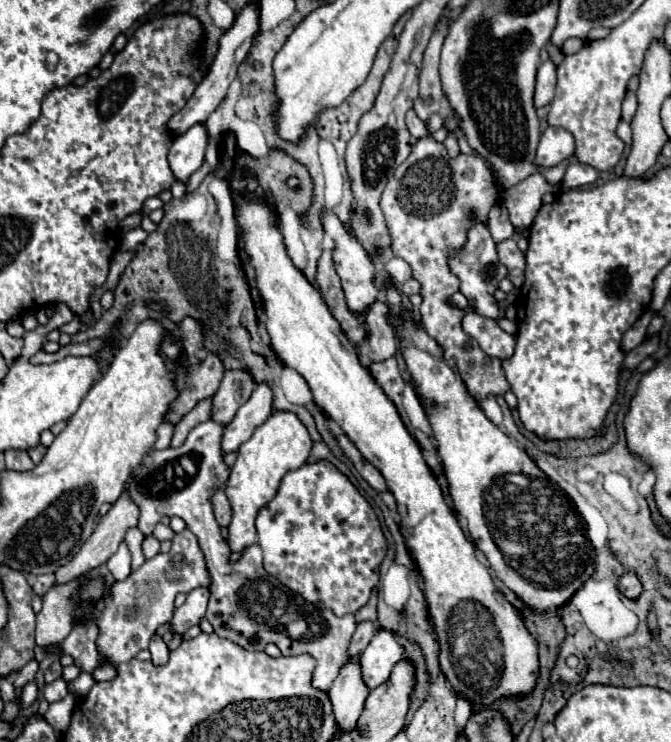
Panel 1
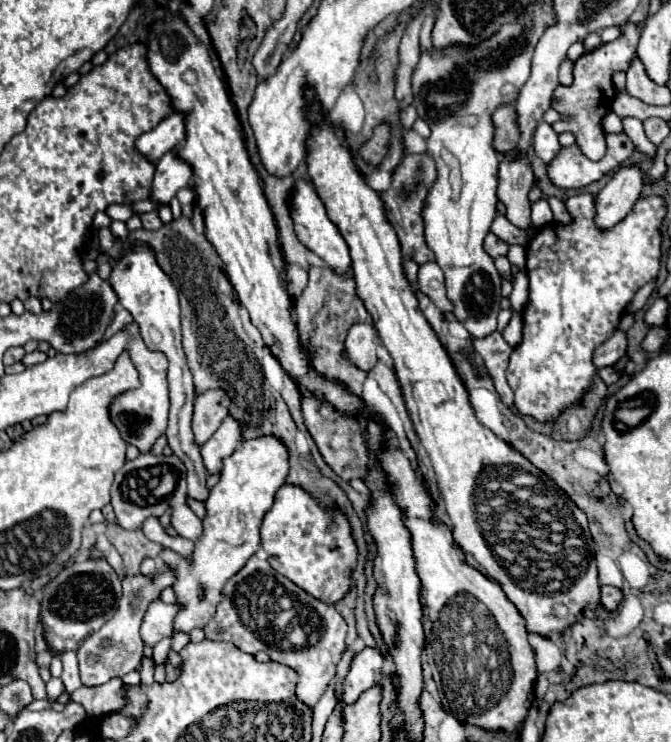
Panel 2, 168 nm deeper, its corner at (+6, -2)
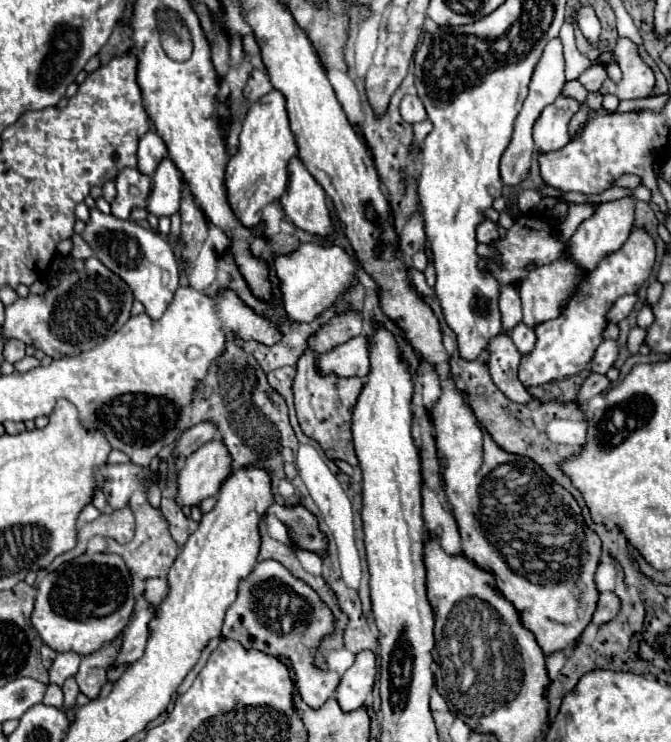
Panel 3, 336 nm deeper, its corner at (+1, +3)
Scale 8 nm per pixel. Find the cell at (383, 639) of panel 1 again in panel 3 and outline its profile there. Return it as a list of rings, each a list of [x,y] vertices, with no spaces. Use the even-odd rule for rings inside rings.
[[[360,651],[354,665],[342,675],[338,685],[338,705],[342,711],[354,711],[364,705],[372,693],[376,677],[376,655],[372,651]]]

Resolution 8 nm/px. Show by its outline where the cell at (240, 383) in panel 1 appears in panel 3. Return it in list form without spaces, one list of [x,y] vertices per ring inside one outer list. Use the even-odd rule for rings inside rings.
[[[202,421],[202,423],[196,423],[194,427],[190,427],[188,431],[184,431],[184,435],[180,437],[178,441],[178,447],[176,447],[176,453],[178,457],[188,457],[190,453],[194,453],[200,445],[212,441],[218,433],[218,427],[214,421]]]

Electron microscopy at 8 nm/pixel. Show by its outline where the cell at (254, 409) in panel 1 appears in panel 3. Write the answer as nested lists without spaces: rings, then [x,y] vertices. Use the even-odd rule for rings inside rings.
[[[212,439],[194,451],[178,473],[178,503],[198,505],[206,497],[216,495],[230,475],[232,457],[222,439]]]

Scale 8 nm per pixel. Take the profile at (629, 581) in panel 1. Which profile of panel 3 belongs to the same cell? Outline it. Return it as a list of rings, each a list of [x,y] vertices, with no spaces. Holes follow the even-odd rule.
[[[606,591],[606,593],[600,593],[600,599],[598,599],[598,607],[596,607],[596,613],[594,613],[594,623],[602,625],[602,623],[608,623],[610,619],[614,619],[620,611],[620,599],[616,593],[612,591]]]

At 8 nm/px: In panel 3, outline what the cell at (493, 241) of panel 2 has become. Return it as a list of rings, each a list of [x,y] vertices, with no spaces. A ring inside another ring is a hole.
[[[484,221],[476,229],[476,239],[478,243],[494,243],[498,241],[498,223],[494,221]]]

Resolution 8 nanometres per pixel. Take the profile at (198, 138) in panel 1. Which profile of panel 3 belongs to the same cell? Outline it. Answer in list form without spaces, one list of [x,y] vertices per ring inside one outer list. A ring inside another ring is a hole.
[[[164,159],[152,177],[152,189],[146,209],[156,217],[162,215],[170,217],[180,207],[180,189],[182,189],[180,171],[170,159]]]

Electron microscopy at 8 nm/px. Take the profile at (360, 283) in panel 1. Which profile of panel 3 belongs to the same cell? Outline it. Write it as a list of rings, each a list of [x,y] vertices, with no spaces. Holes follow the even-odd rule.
[[[298,157],[288,165],[288,189],[280,197],[284,215],[300,229],[320,239],[330,239],[334,235],[334,223],[326,207],[324,189],[308,173]]]

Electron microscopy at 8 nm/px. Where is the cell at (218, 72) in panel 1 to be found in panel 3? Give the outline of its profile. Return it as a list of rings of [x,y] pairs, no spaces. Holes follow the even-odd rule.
[[[148,131],[138,141],[138,171],[144,175],[154,175],[154,169],[166,157],[166,153],[168,149],[164,145],[164,139],[156,131]]]

